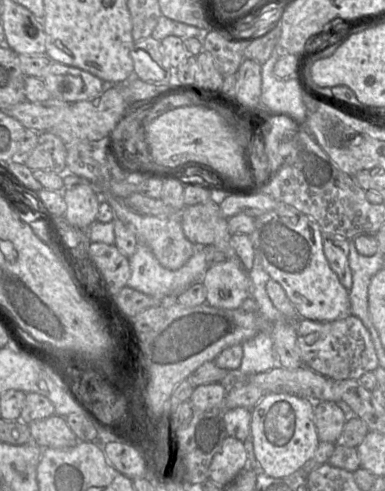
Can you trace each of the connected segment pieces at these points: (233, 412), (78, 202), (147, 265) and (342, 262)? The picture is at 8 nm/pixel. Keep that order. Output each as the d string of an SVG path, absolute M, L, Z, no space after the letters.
M238 407L223 411L223 420L228 436L243 442L247 452L247 467L258 470L258 462L253 451L250 436L251 411L249 408Z
M90 183L75 185L66 190L63 198L66 203L64 217L71 225L87 230L97 221L102 199L93 185Z
M139 243L136 251L129 257L131 276L127 281L127 286L153 297L177 298L192 283L201 281L207 270L207 263L202 248L197 248L193 256L179 269L169 270L161 265L151 249Z
M324 237L323 250L325 257L338 276L341 284L350 292L353 279L349 265L349 240L339 237Z

